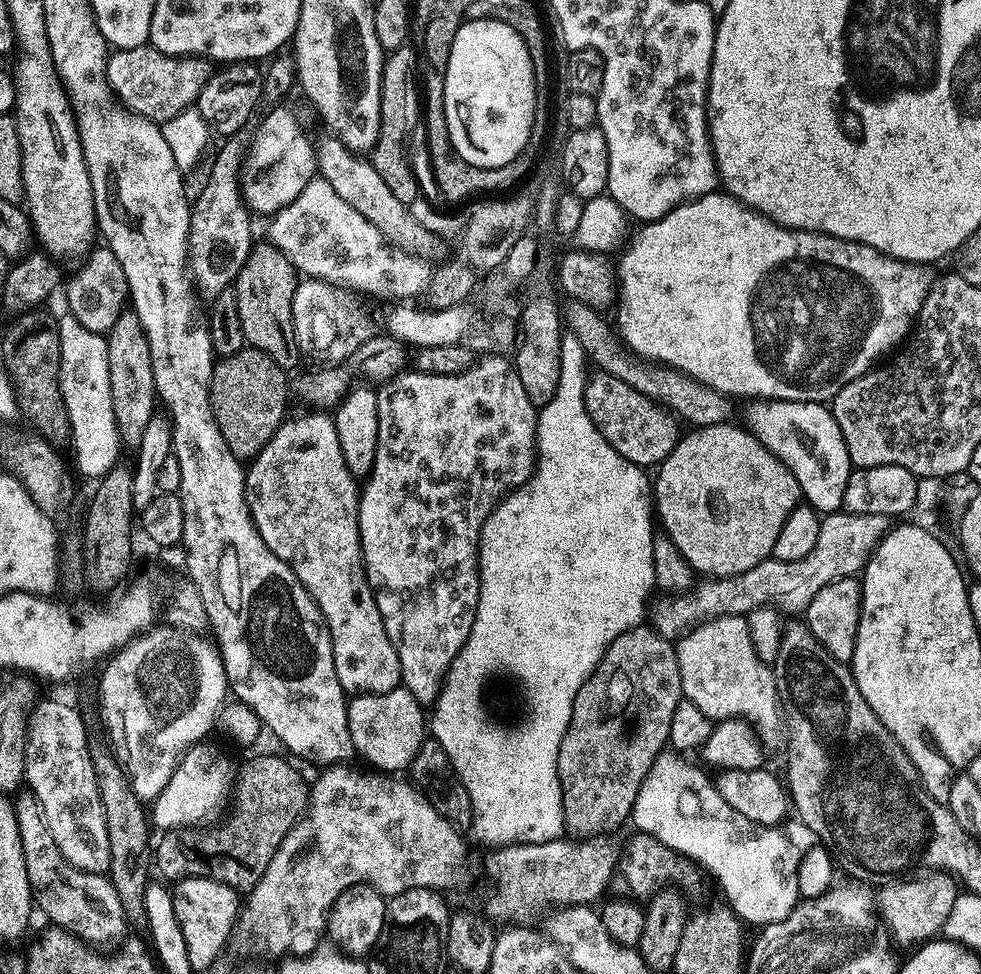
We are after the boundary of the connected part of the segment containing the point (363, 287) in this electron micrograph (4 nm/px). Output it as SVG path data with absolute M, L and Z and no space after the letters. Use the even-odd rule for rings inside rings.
M313 178L309 184L306 185L305 189L295 196L285 208L281 208L279 212L275 213L275 215L271 217L271 220L272 225L268 228L267 239L278 250L282 250L282 254L286 254L286 258L296 268L297 273L303 274L305 277L313 280L325 280L328 284L335 284L345 290L351 290L353 293L369 292L372 296L388 296L392 298L390 300L412 300L414 299L412 297L418 294L423 295L428 290L432 281L434 275L433 265L430 266L429 262L420 256L416 256L410 252L404 252L402 250L403 247L400 247L399 245L391 245L387 238L379 232L378 227L374 226L372 222L367 221L357 210L354 210L354 208L350 206L350 204L347 203L332 186L330 186L330 182L326 179Z

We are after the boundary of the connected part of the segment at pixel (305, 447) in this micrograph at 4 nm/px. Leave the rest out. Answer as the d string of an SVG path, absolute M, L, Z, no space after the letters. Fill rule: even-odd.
M314 411L318 412L296 416L293 420L292 417L285 419L275 438L251 461L244 478L249 513L258 534L276 548L276 554L286 558L292 571L304 576L305 584L316 592L316 600L324 604L324 621L332 624L330 635L336 636L336 668L340 668L340 680L344 680L348 688L357 688L362 696L386 694L401 687L400 663L393 637L382 622L376 595L364 569L364 552L360 549L358 480L346 466L346 458L342 458L335 419L331 415L323 416L320 413L323 411Z

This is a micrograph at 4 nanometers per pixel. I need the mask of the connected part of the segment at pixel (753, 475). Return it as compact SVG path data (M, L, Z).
M729 422L718 425L708 425L705 428L693 427L685 431L680 439L676 441L674 450L662 461L654 472L654 512L664 523L663 531L678 546L678 550L686 558L686 562L692 567L693 573L704 575L704 578L723 578L725 576L737 576L746 570L754 570L758 562L769 559L774 550L774 542L782 531L782 522L790 518L790 514L801 503L802 497L800 487L794 478L794 474L782 463L777 456L769 450L758 437L752 435L747 427L739 428L736 422Z

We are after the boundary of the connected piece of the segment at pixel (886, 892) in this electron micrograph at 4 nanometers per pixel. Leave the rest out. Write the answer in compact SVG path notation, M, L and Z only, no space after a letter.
M932 874L910 879L916 880L904 882L896 888L888 884L876 894L876 910L893 943L912 948L935 939L943 931L951 907L960 892L957 881L948 874Z

